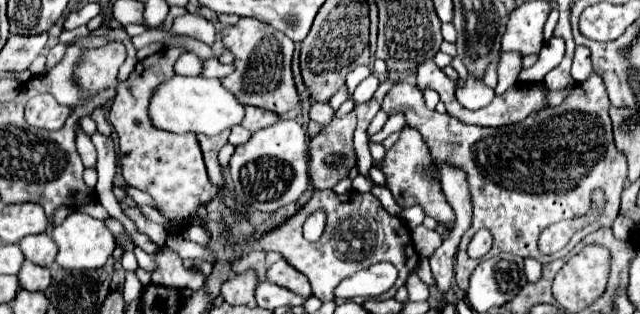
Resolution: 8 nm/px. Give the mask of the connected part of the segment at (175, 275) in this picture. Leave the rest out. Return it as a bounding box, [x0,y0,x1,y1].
[153,247,205,289]

